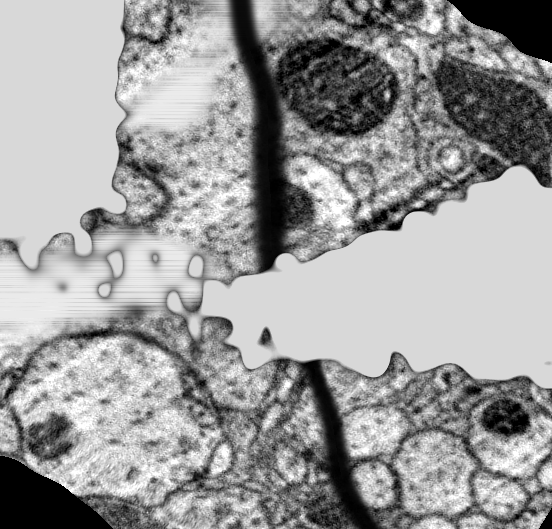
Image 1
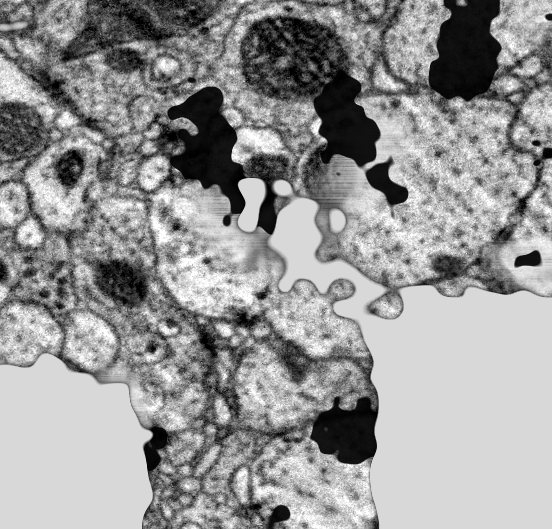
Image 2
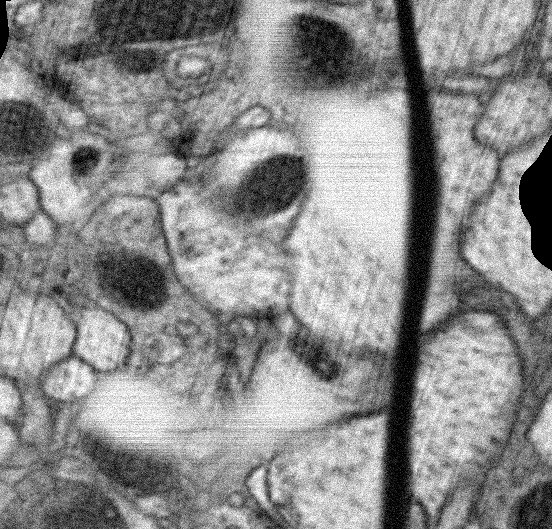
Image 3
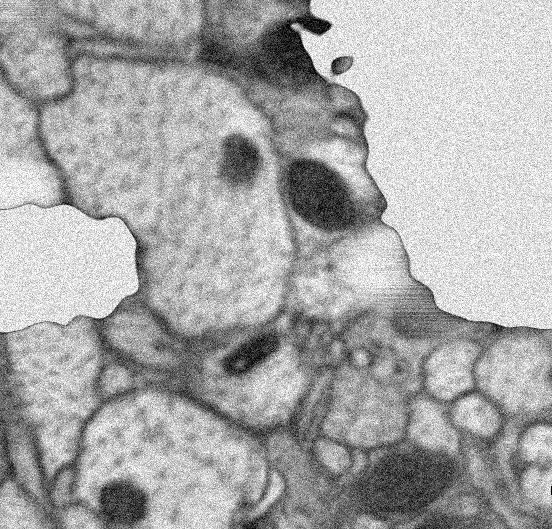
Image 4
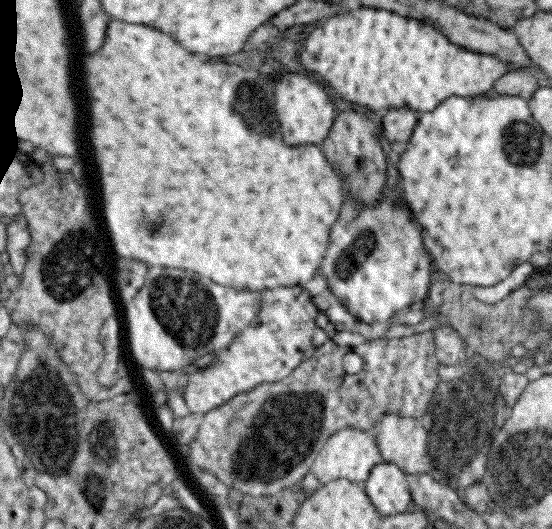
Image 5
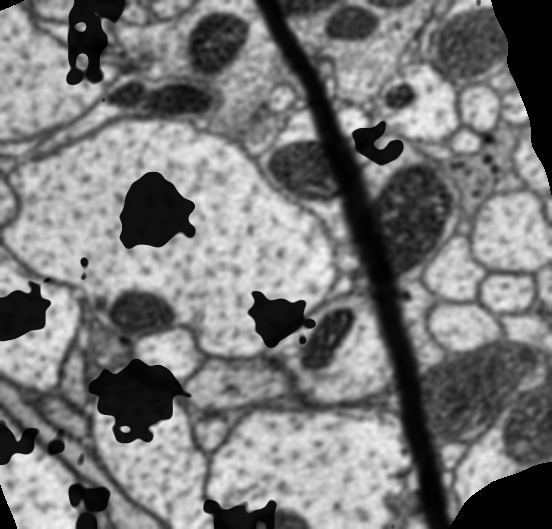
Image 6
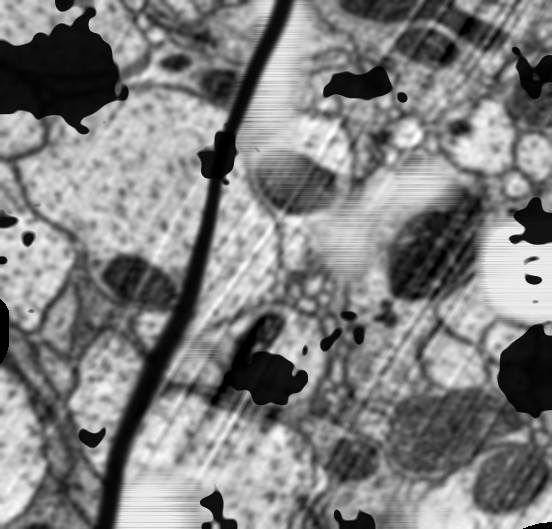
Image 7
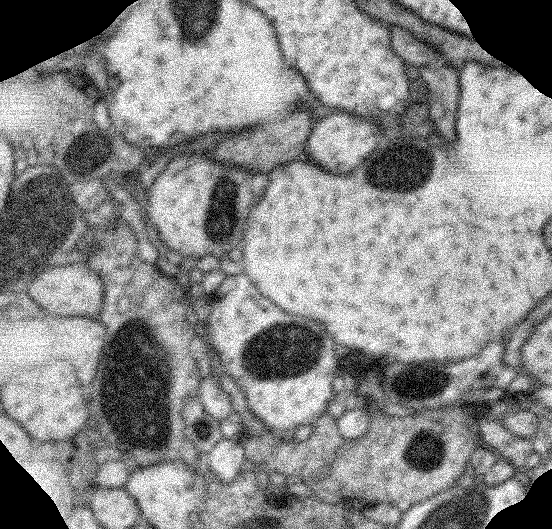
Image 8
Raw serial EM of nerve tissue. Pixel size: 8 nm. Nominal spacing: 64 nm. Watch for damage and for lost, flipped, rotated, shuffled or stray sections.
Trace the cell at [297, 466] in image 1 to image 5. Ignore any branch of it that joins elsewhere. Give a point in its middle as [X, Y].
[451, 349]

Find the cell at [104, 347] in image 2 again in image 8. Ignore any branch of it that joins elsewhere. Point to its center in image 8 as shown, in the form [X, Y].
[80, 339]

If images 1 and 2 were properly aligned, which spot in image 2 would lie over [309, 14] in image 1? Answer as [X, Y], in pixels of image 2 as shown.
[359, 15]

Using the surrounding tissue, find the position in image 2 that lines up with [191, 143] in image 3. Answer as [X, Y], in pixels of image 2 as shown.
[172, 143]

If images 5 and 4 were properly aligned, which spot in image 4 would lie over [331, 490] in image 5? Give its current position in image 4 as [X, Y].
[487, 357]

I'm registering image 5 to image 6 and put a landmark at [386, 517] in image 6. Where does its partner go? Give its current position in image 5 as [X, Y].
[545, 236]

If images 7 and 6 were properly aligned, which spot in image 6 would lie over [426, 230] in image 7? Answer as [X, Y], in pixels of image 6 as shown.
[390, 207]

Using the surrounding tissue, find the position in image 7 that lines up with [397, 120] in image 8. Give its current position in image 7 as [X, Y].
[118, 322]

